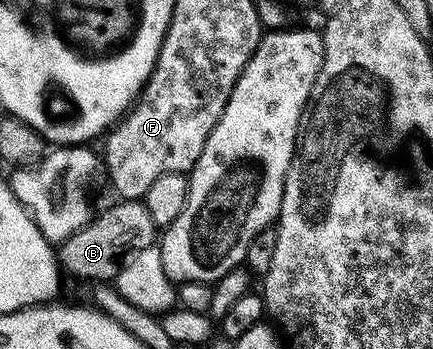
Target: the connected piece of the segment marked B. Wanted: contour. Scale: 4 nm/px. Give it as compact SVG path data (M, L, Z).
M115 201L115 206L107 208L103 214L95 213L88 225L80 228L68 240L57 247L58 265L67 275L74 278L87 278L90 282L113 283L118 274L118 267L126 255L140 248L155 245L160 238L160 227L154 223L145 201Z

